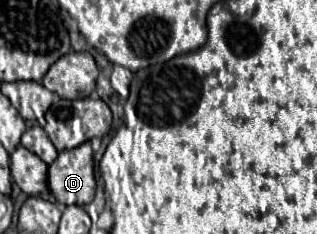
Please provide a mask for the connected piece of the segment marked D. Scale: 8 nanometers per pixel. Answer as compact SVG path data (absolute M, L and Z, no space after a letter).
M89 141L61 151L49 165L49 191L63 205L87 205L95 197L93 149Z

